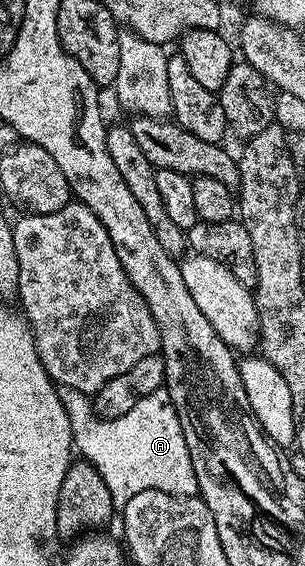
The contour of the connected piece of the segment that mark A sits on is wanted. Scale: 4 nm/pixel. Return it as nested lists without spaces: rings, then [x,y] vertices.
[[[69,386],[59,387],[62,408],[66,408],[66,416],[70,416],[72,441],[79,457],[88,462],[102,480],[106,480],[106,488],[112,493],[113,507],[123,508],[130,500],[143,490],[168,492],[180,497],[193,497],[199,493],[197,477],[190,463],[190,452],[186,447],[185,434],[182,432],[181,421],[178,420],[174,404],[169,398],[167,387],[160,387],[138,400],[137,404],[127,413],[125,419],[103,419],[94,416],[94,402],[91,397],[78,392]]]

